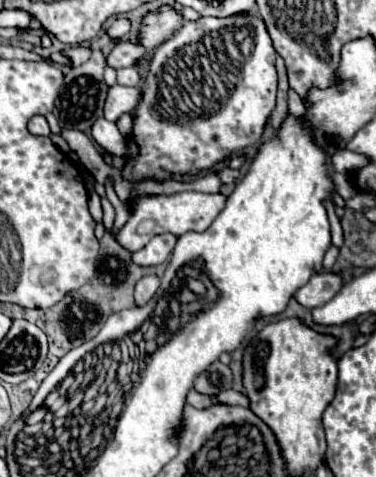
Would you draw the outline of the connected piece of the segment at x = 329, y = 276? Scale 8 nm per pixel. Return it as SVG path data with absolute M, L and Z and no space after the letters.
M336 272L314 274L310 282L296 292L296 300L306 308L316 308L332 300L342 286L344 286L344 278Z

